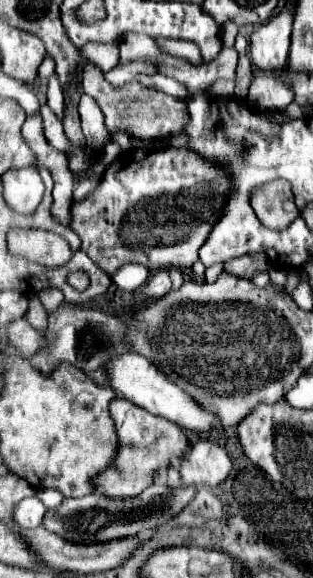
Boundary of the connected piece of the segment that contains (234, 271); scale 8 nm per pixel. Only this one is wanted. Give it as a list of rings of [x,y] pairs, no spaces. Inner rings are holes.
[[[243,255],[226,261],[224,263],[224,269],[227,273],[234,276],[250,279],[254,271],[268,269],[268,259],[266,259],[266,255]]]

